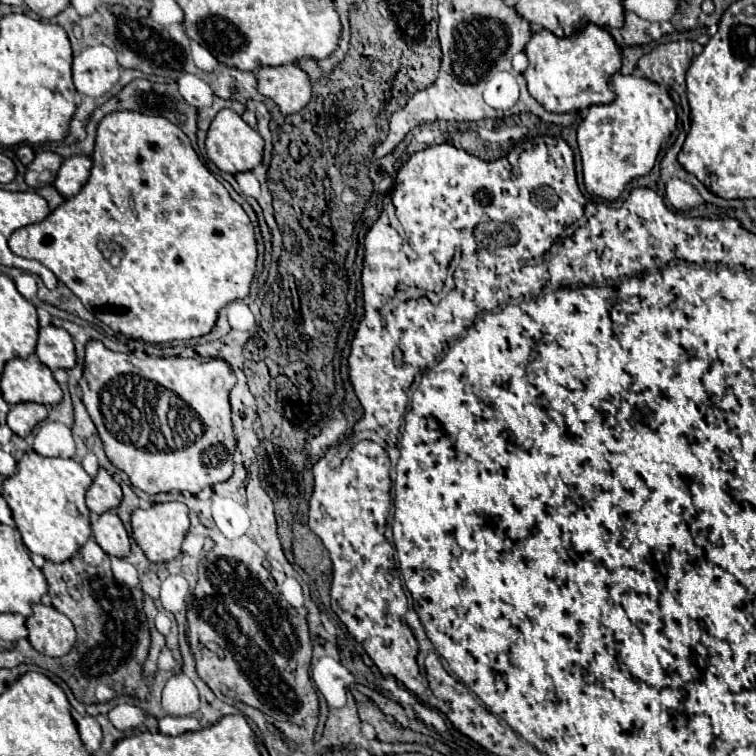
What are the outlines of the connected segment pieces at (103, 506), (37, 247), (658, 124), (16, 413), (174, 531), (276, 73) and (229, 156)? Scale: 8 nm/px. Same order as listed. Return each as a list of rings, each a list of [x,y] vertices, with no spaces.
[[[100,468],[92,480],[92,486],[86,490],[86,506],[92,512],[102,514],[106,510],[116,508],[120,500],[122,500],[120,484],[104,468]]]
[[[128,110],[112,112],[104,116],[104,120],[98,124],[96,144],[92,154],[92,174],[88,182],[82,186],[82,190],[76,196],[66,198],[64,204],[60,204],[54,212],[50,212],[50,216],[46,216],[42,222],[30,224],[28,228],[18,228],[10,236],[8,246],[14,254],[22,258],[38,260],[46,268],[50,268],[56,274],[56,278],[64,282],[74,296],[80,298],[84,308],[92,312],[100,322],[110,326],[114,332],[120,332],[128,338],[152,342],[152,344],[162,344],[170,340],[190,340],[190,338],[200,338],[208,334],[214,328],[218,310],[224,304],[228,304],[230,300],[248,296],[250,282],[256,272],[256,238],[254,238],[252,222],[248,214],[242,210],[242,206],[230,198],[226,188],[200,162],[188,136],[164,116],[148,116],[142,112],[128,112]]]
[[[612,76],[616,100],[612,104],[592,106],[578,126],[578,148],[584,168],[584,186],[590,194],[616,200],[622,188],[654,168],[658,152],[676,130],[676,110],[670,94],[656,82],[640,76]]]
[[[34,402],[12,404],[8,412],[8,426],[12,428],[14,434],[24,438],[38,422],[46,420],[46,416],[48,416],[48,408],[44,404],[34,404]]]
[[[164,502],[152,504],[148,510],[134,510],[132,512],[132,536],[136,544],[142,548],[150,562],[170,562],[180,554],[182,540],[188,532],[188,508],[182,502]]]
[[[298,64],[258,70],[258,92],[272,98],[282,114],[302,110],[310,100],[310,78]]]
[[[220,110],[216,118],[212,120],[208,132],[206,132],[206,154],[208,158],[222,170],[230,174],[246,172],[252,170],[262,162],[262,150],[264,150],[264,140],[262,136],[252,130],[234,110]]]

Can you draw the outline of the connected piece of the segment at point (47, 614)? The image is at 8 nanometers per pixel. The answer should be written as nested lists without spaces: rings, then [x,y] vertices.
[[[34,604],[32,616],[26,618],[30,644],[46,656],[64,656],[76,640],[72,622],[54,606]]]

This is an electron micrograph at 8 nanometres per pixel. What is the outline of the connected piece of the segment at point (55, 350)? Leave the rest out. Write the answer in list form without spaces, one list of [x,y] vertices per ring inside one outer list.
[[[52,324],[40,328],[36,356],[50,370],[56,370],[56,368],[68,370],[76,364],[76,354],[74,354],[74,344],[70,334],[64,328],[58,328]]]

